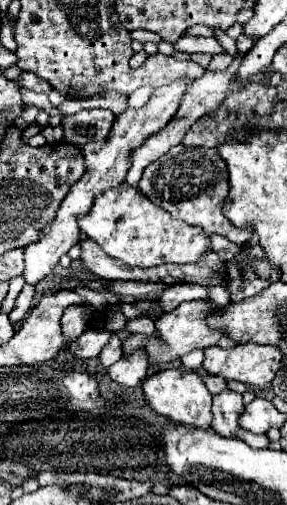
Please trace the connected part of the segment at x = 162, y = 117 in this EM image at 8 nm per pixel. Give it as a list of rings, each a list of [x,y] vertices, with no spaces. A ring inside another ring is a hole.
[[[175,80],[175,84],[169,84],[169,86],[163,86],[163,88],[157,88],[153,92],[153,96],[149,98],[149,102],[139,108],[139,110],[125,110],[123,114],[119,114],[115,118],[115,124],[111,128],[111,138],[109,140],[103,140],[103,142],[91,142],[91,144],[85,144],[83,146],[83,156],[85,156],[85,164],[87,164],[87,172],[81,180],[77,180],[69,194],[65,196],[63,204],[59,206],[57,210],[57,216],[51,224],[47,224],[47,228],[43,228],[41,236],[37,242],[31,242],[23,248],[23,258],[25,258],[25,282],[31,284],[31,286],[37,286],[47,274],[53,272],[53,268],[59,264],[59,258],[63,254],[69,252],[69,248],[73,248],[77,242],[79,242],[79,226],[77,226],[77,220],[81,214],[87,214],[93,206],[93,200],[95,196],[103,194],[105,190],[121,184],[125,180],[125,174],[127,174],[127,168],[129,168],[129,154],[139,148],[147,136],[155,134],[157,130],[161,130],[177,112],[181,100],[183,100],[183,94],[187,90],[187,86],[191,84],[191,80]]]

